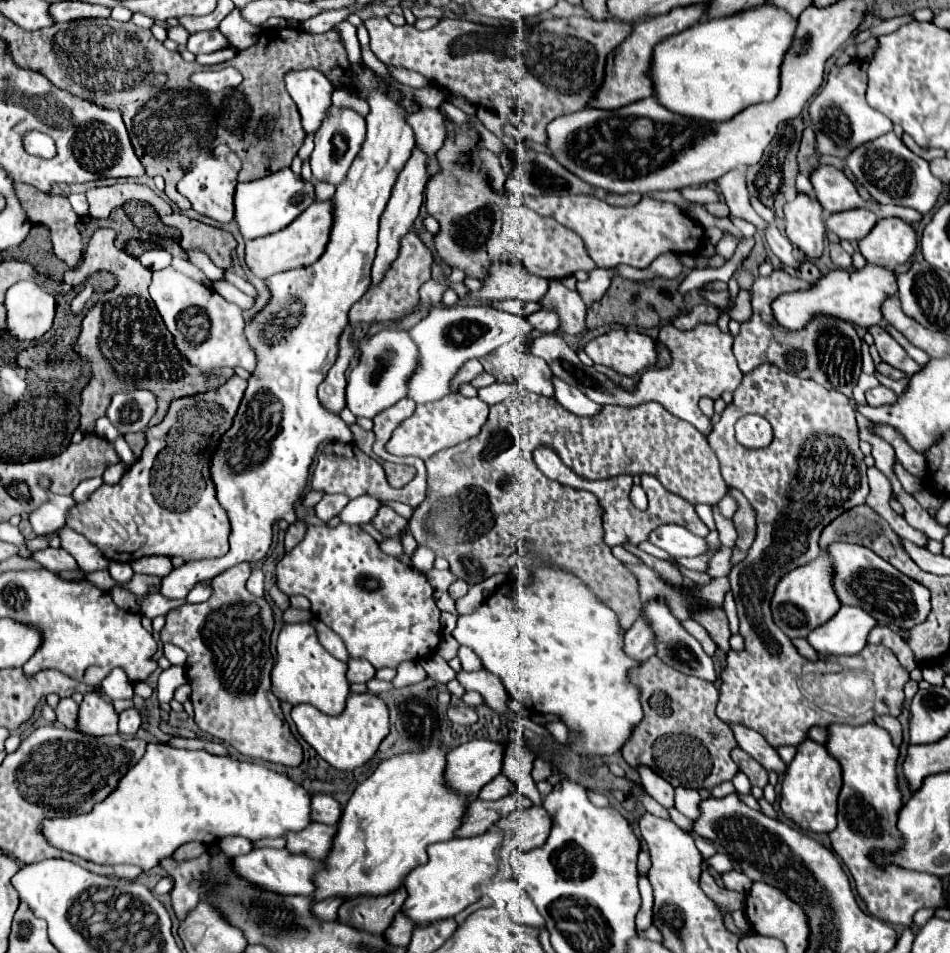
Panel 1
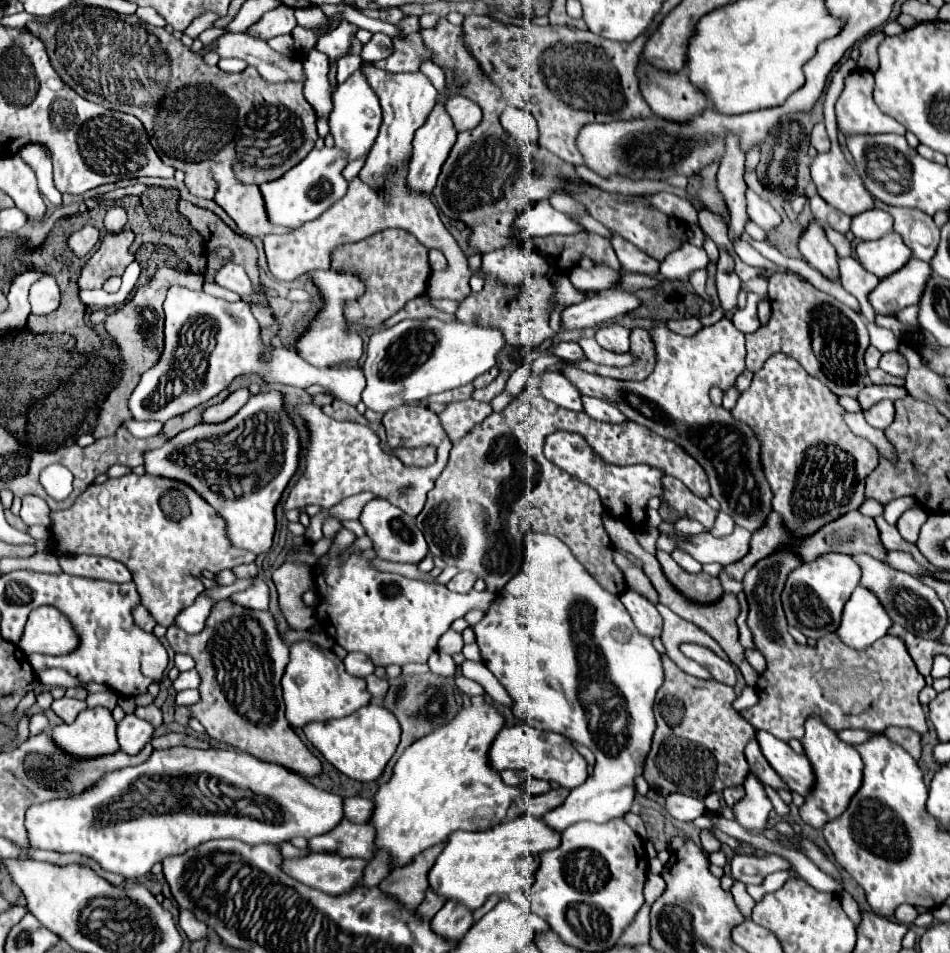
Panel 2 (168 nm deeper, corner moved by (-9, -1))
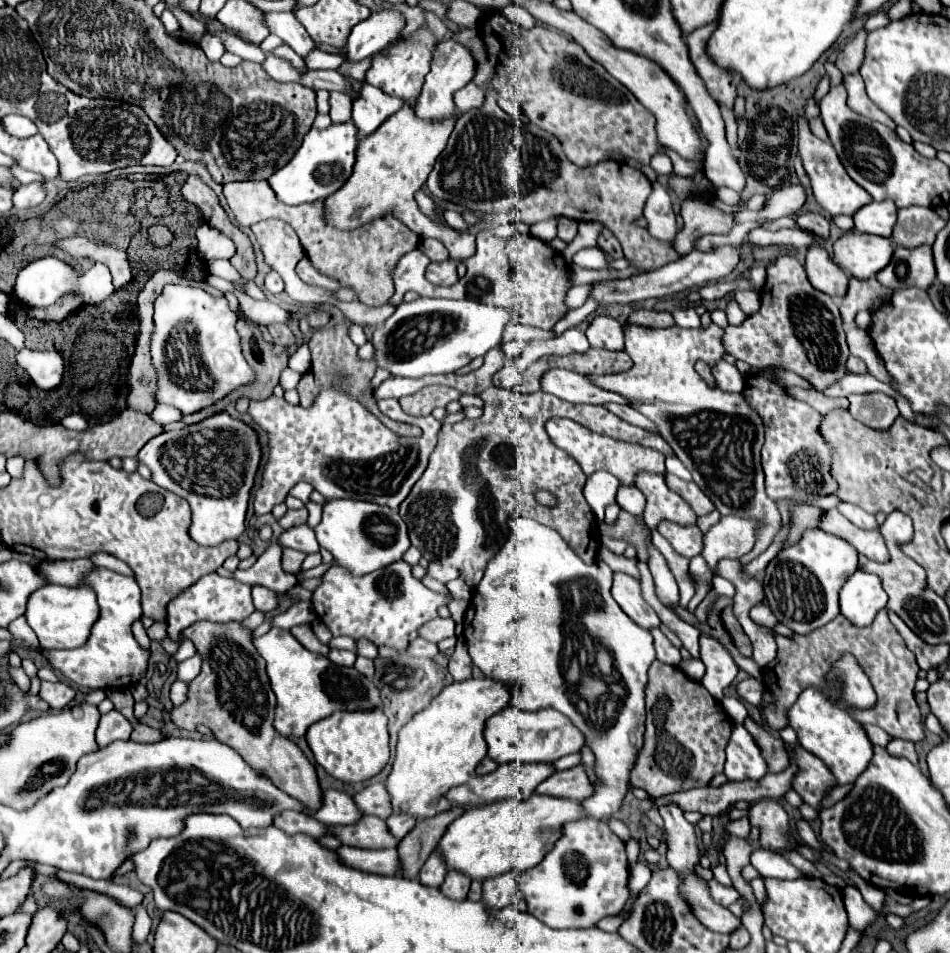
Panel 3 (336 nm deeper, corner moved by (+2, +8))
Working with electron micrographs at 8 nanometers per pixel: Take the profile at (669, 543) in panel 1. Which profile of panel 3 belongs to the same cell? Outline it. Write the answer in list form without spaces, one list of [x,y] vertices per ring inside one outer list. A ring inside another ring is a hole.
[[[722,517],[706,535],[704,535],[704,551],[712,573],[716,574],[716,565],[720,559],[740,559],[750,553],[756,543],[756,531],[760,527],[758,519],[742,519],[742,517]]]

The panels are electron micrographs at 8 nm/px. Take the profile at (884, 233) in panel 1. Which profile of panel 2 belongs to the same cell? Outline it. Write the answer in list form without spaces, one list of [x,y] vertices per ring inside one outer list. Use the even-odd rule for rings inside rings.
[[[889,232],[879,240],[859,242],[855,256],[869,272],[873,272],[877,278],[883,278],[907,264],[911,250],[903,244],[903,240],[899,240],[899,236],[895,236],[895,232]]]

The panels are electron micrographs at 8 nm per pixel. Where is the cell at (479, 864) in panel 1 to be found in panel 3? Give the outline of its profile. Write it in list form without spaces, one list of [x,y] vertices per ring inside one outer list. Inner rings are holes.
[[[532,793],[530,799],[502,799],[496,803],[468,809],[452,821],[446,835],[440,839],[442,851],[450,869],[470,875],[476,881],[502,875],[510,869],[530,869],[556,845],[562,835],[562,825],[588,817],[584,807],[574,799],[552,799],[550,795]]]

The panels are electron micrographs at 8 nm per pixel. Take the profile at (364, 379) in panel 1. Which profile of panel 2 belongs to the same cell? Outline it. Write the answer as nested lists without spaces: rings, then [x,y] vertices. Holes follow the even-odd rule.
[[[435,318],[429,320],[401,320],[399,324],[391,328],[381,328],[375,334],[371,334],[367,344],[367,358],[363,364],[363,374],[367,378],[367,386],[363,390],[363,402],[369,410],[387,414],[389,410],[399,408],[405,402],[413,400],[425,400],[433,394],[459,388],[467,382],[473,382],[479,374],[487,372],[491,366],[495,366],[495,354],[503,346],[503,336],[497,328],[479,328],[475,324],[463,324],[463,322],[441,322]]]

